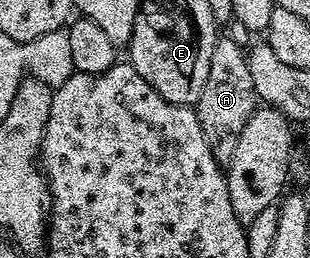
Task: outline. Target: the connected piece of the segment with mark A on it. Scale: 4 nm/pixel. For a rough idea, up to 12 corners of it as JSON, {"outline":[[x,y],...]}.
{"outline":[[215,39],[196,105],[204,142],[229,165],[259,103],[247,49]]}

